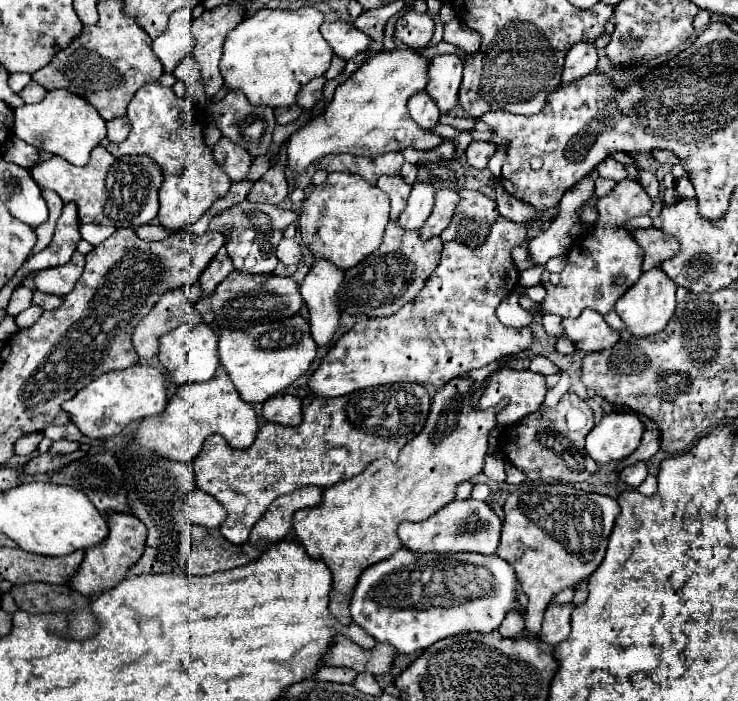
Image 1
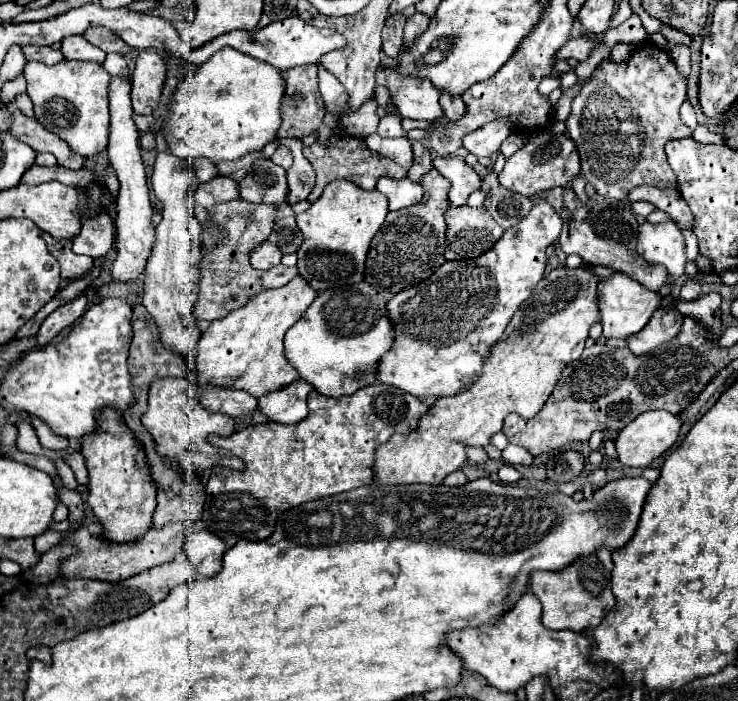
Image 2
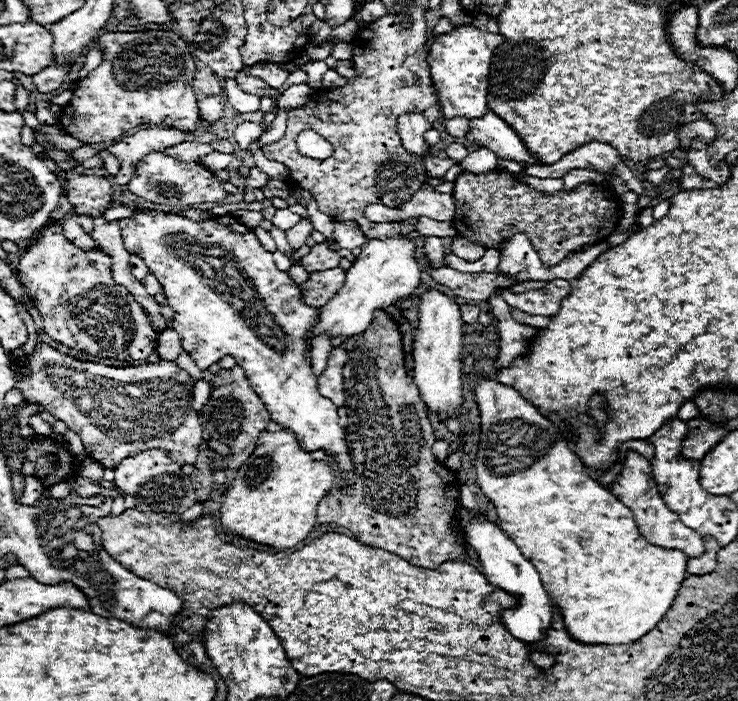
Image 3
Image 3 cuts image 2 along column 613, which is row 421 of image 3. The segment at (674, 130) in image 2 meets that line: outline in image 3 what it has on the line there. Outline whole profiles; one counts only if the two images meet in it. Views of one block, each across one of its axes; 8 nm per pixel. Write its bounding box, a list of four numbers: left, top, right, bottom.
[16,344,202,470]

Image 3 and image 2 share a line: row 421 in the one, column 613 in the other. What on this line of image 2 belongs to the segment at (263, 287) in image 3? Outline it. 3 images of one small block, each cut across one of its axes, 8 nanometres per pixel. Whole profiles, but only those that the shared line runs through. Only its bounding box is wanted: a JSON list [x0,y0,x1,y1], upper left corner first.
[596,272,662,338]

